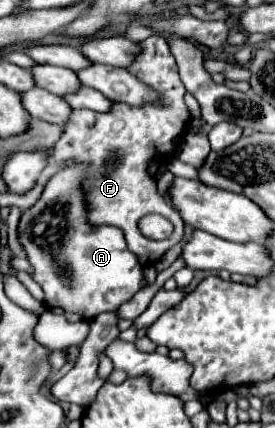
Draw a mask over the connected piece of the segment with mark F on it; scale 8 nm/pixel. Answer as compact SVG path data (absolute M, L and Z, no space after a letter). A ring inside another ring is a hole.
M150 36L138 42L140 52L134 62L126 68L140 82L158 92L160 102L144 106L128 106L124 102L114 102L110 112L94 110L72 110L70 118L64 122L60 140L54 144L56 160L74 158L76 162L88 162L86 174L86 198L88 198L88 218L90 224L112 224L118 226L128 242L128 248L138 254L142 264L158 262L166 250L178 244L184 236L184 222L178 218L176 210L168 206L164 196L158 192L154 178L148 174L148 162L152 158L170 158L174 156L176 146L186 130L190 120L188 108L184 104L184 84L180 82L176 58L170 52L170 46L162 36ZM148 214L160 214L168 218L174 226L174 232L166 240L146 238L138 224L140 218Z

